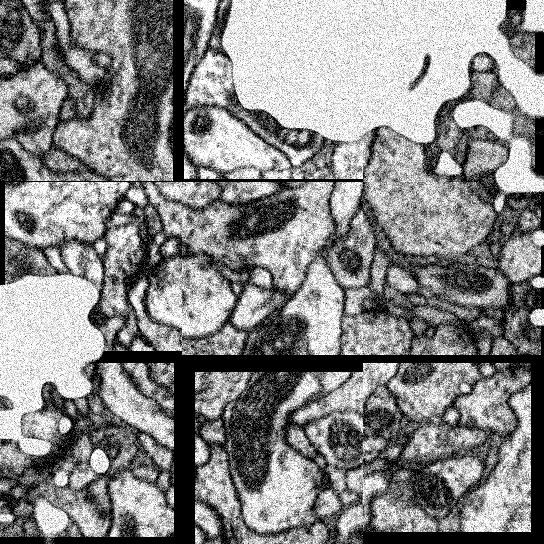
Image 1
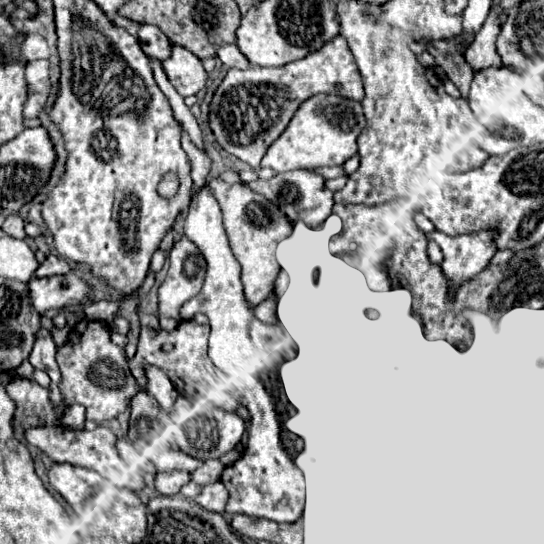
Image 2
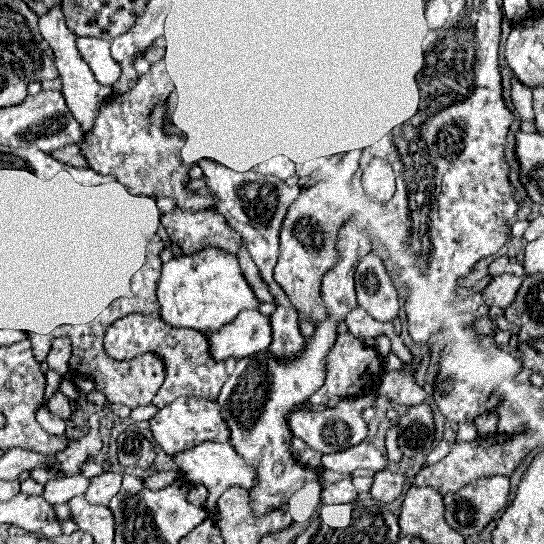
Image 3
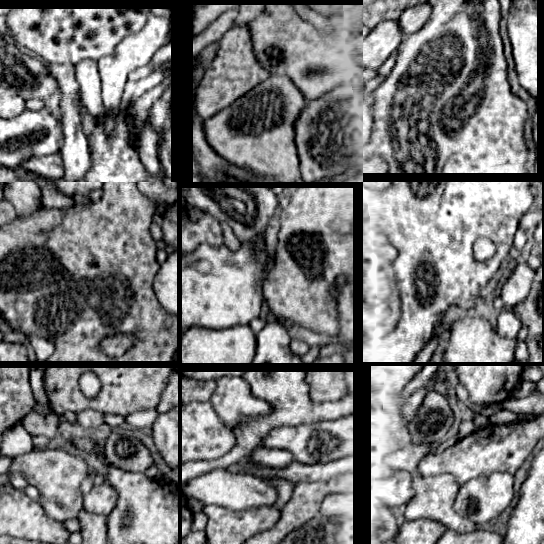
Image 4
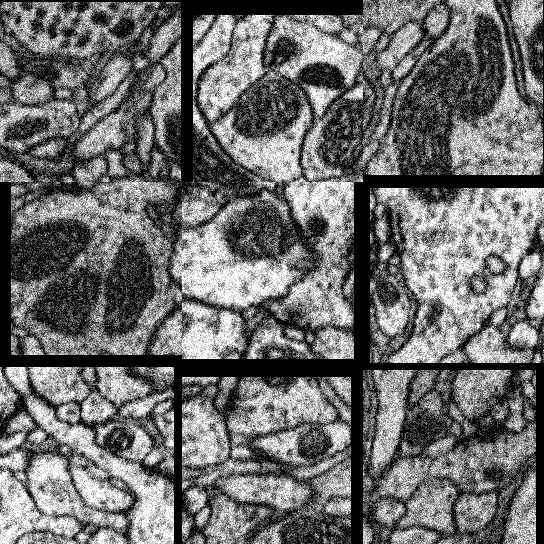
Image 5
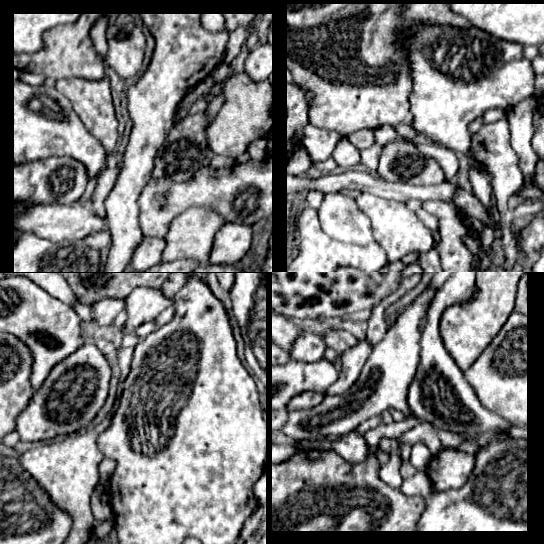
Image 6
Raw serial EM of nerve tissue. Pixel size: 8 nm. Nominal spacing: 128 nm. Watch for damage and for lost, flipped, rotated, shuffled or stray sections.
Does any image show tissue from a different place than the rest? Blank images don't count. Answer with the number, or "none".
none

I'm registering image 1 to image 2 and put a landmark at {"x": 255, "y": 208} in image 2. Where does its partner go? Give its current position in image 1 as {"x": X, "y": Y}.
{"x": 293, "y": 205}

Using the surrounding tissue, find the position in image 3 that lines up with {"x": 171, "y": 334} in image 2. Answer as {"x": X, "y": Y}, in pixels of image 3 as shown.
{"x": 381, "y": 344}

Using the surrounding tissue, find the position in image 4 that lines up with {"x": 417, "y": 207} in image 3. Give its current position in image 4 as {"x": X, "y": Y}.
{"x": 418, "y": 203}

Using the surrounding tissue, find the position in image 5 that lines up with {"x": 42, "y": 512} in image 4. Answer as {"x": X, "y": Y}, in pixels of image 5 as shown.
{"x": 38, "y": 503}

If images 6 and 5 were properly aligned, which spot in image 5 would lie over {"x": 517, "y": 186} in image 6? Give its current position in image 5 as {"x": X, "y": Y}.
{"x": 219, "y": 467}

